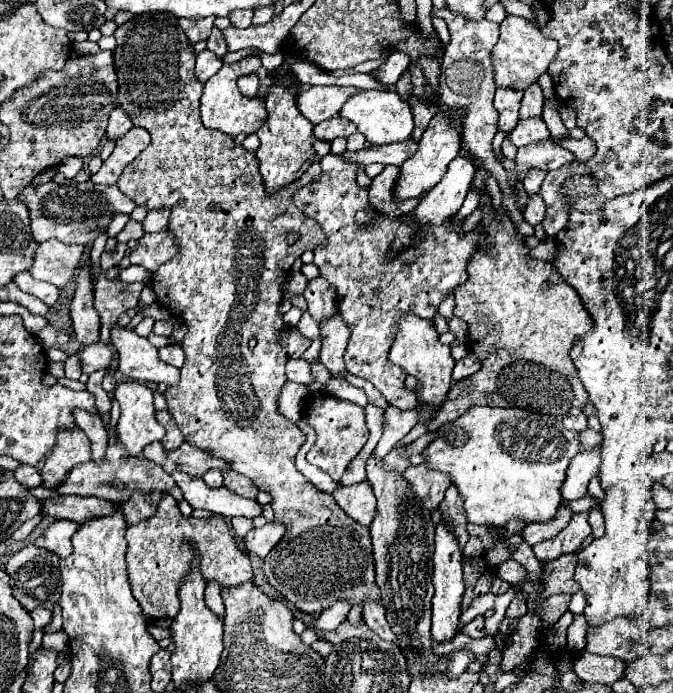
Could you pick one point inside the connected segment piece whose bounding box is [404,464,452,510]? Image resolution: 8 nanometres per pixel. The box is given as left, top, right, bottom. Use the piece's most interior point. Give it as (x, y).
(430, 485)

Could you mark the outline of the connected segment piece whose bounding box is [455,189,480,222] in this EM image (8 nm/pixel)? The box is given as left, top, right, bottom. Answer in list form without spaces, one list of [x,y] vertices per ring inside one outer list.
[[[471,189],[468,192],[460,210],[455,215],[456,221],[458,222],[458,220],[464,220],[478,207],[479,202],[480,194],[476,190]]]

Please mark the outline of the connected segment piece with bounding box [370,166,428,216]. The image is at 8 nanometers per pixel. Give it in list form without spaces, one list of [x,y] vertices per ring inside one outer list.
[[[386,166],[370,184],[370,204],[374,210],[384,212],[386,216],[402,216],[412,212],[418,204],[420,198],[424,198],[428,192],[422,192],[422,196],[408,198],[408,200],[396,200],[394,188],[396,180],[400,178],[400,168],[398,166]]]

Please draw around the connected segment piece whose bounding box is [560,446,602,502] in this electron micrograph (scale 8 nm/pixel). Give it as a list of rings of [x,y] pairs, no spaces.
[[[600,446],[574,456],[574,460],[572,460],[572,464],[568,468],[566,482],[564,482],[562,490],[560,490],[562,498],[566,502],[586,496],[588,482],[594,476],[600,474],[600,462],[602,462],[602,448]]]

